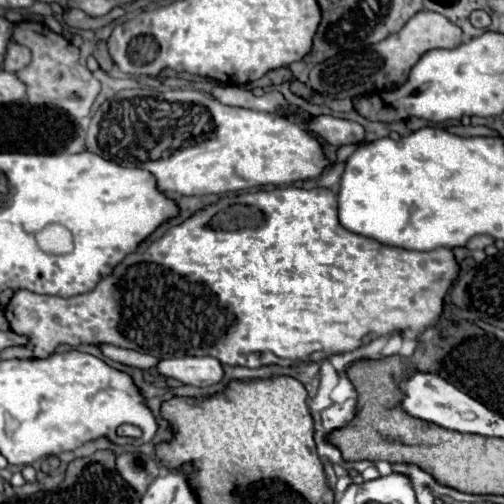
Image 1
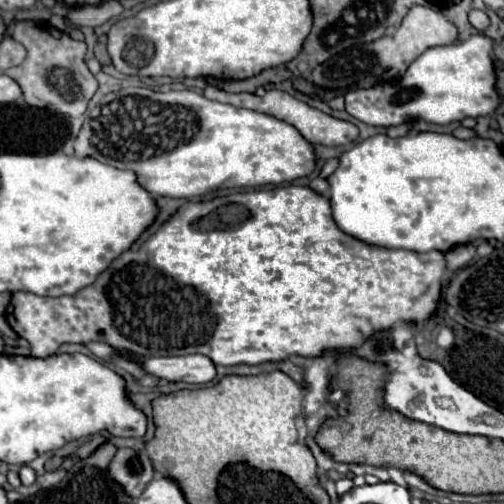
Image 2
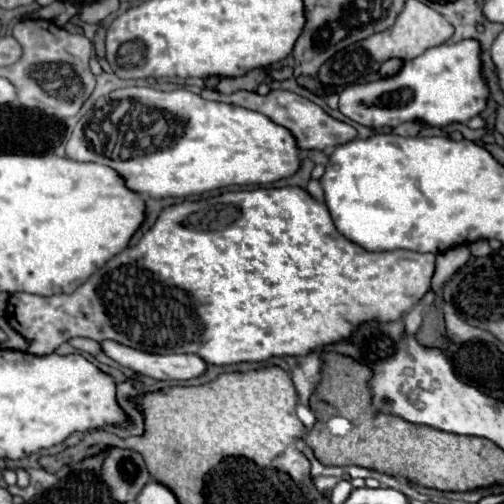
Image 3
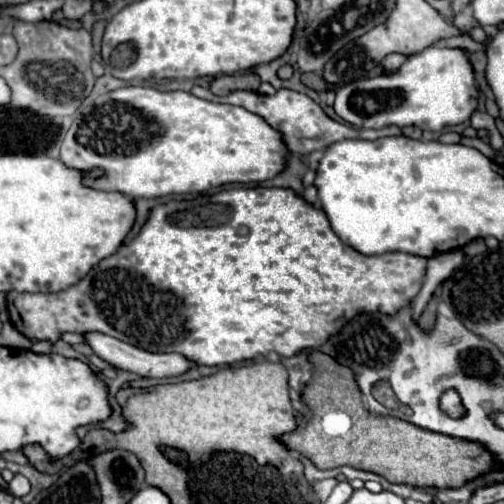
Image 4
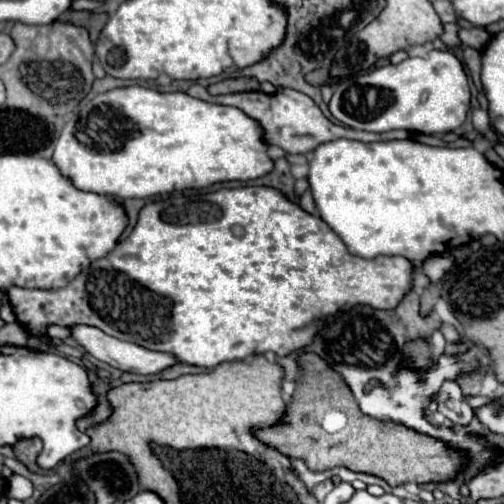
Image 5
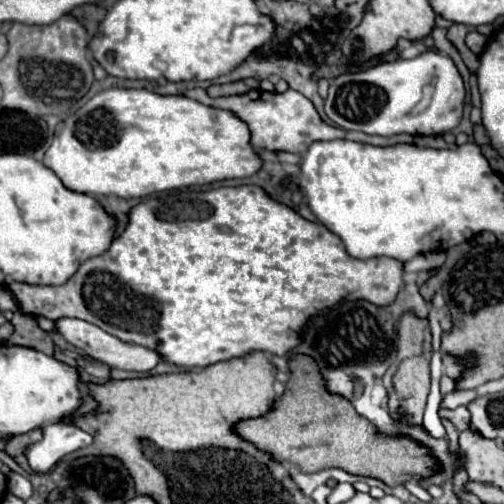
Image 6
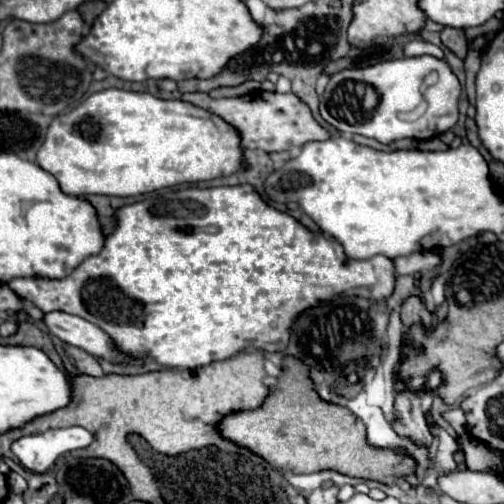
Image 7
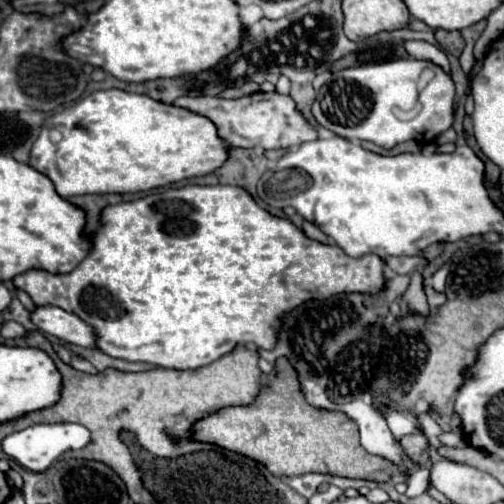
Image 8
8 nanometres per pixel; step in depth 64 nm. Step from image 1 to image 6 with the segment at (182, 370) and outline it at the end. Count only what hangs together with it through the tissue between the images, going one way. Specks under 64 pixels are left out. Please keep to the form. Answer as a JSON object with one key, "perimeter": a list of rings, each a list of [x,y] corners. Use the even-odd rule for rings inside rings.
{"perimeter":[[[62,318],[56,322],[58,332],[78,350],[82,350],[84,354],[104,362],[110,368],[120,368],[120,370],[132,370],[132,372],[150,372],[156,364],[160,364],[160,356],[156,356],[156,352],[152,352],[150,348],[138,346],[138,344],[124,344],[122,340],[118,340],[116,336],[104,332],[102,328],[84,322],[84,320],[76,320],[76,318]]]}

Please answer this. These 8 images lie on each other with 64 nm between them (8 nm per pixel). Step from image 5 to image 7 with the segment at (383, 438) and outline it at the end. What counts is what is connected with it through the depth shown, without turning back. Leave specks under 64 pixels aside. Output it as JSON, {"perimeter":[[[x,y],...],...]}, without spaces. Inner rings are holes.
{"perimeter":[[[284,356],[284,372],[264,406],[250,412],[236,412],[220,422],[224,438],[260,454],[272,468],[290,468],[296,474],[336,470],[348,476],[396,484],[398,478],[416,474],[416,460],[392,448],[372,448],[364,440],[364,422],[348,408],[316,396],[308,368],[296,356]]]}

